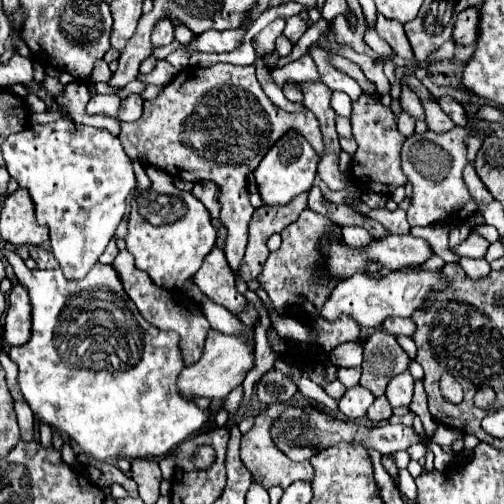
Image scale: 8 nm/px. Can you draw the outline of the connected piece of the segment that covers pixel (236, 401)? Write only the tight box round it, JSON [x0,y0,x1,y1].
[224,386,243,415]

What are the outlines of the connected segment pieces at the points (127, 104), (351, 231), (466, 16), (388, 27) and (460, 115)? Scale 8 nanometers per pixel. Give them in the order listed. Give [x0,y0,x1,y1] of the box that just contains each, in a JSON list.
[[118,93,144,121],[342,227,370,247],[454,9,480,45],[374,15,412,59],[438,97,468,127]]

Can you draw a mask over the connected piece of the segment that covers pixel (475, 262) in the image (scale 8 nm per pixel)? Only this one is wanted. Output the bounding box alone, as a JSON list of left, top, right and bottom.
[458,257,490,279]

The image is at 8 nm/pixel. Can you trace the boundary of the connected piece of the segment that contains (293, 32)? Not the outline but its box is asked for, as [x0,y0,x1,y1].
[284,17,306,43]

